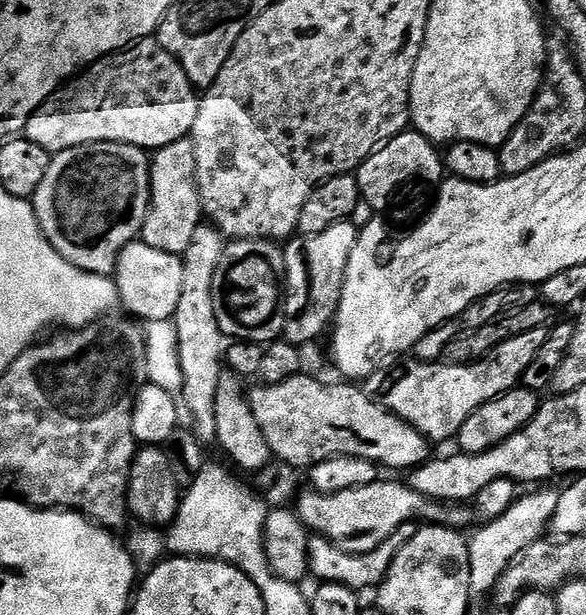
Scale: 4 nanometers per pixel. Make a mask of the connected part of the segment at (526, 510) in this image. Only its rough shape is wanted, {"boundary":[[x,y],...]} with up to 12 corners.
{"boundary":[[558,494],[518,496],[468,538],[470,594],[488,598],[550,528]]}

